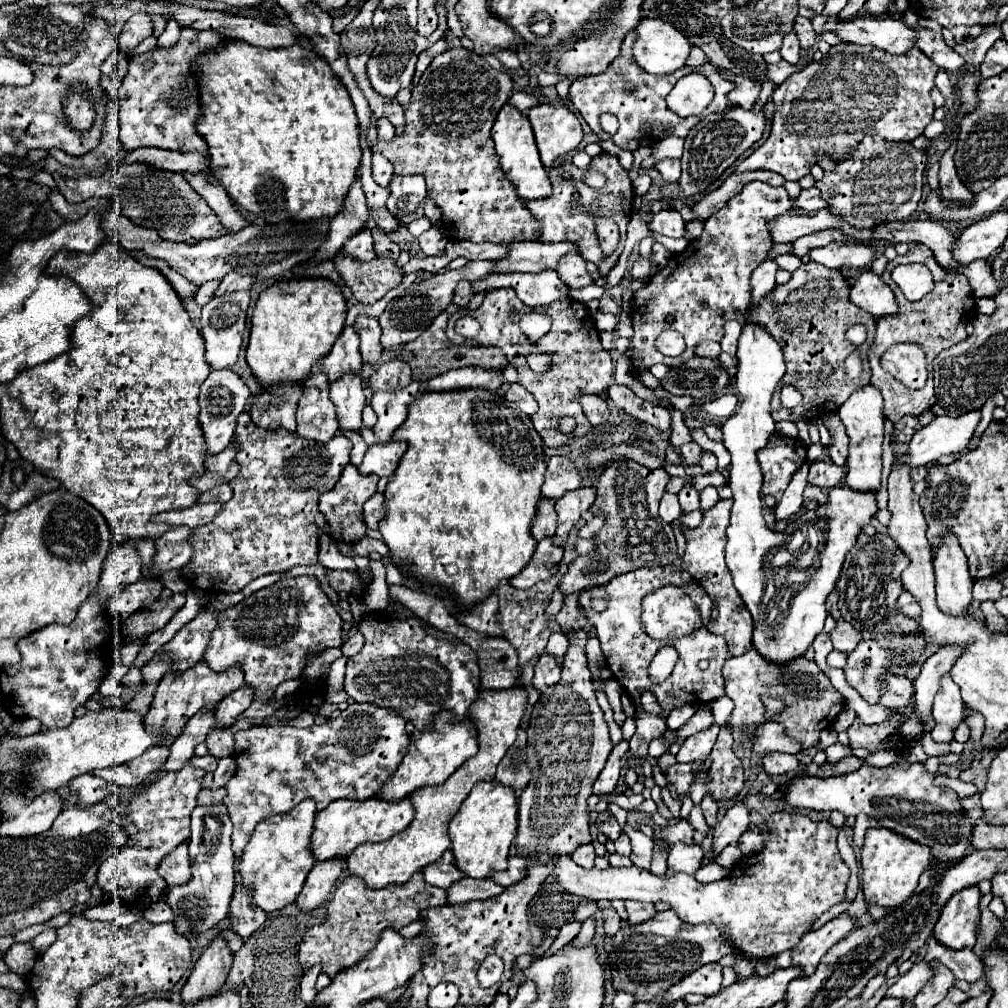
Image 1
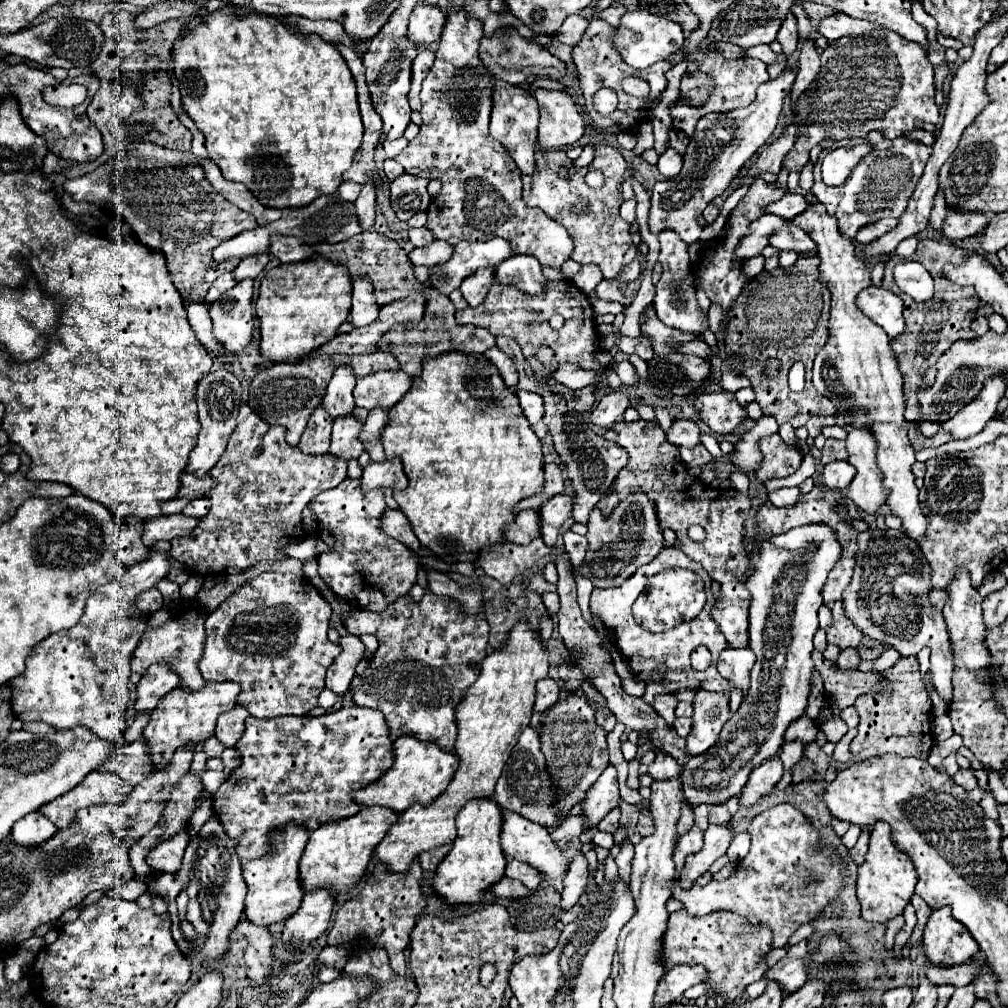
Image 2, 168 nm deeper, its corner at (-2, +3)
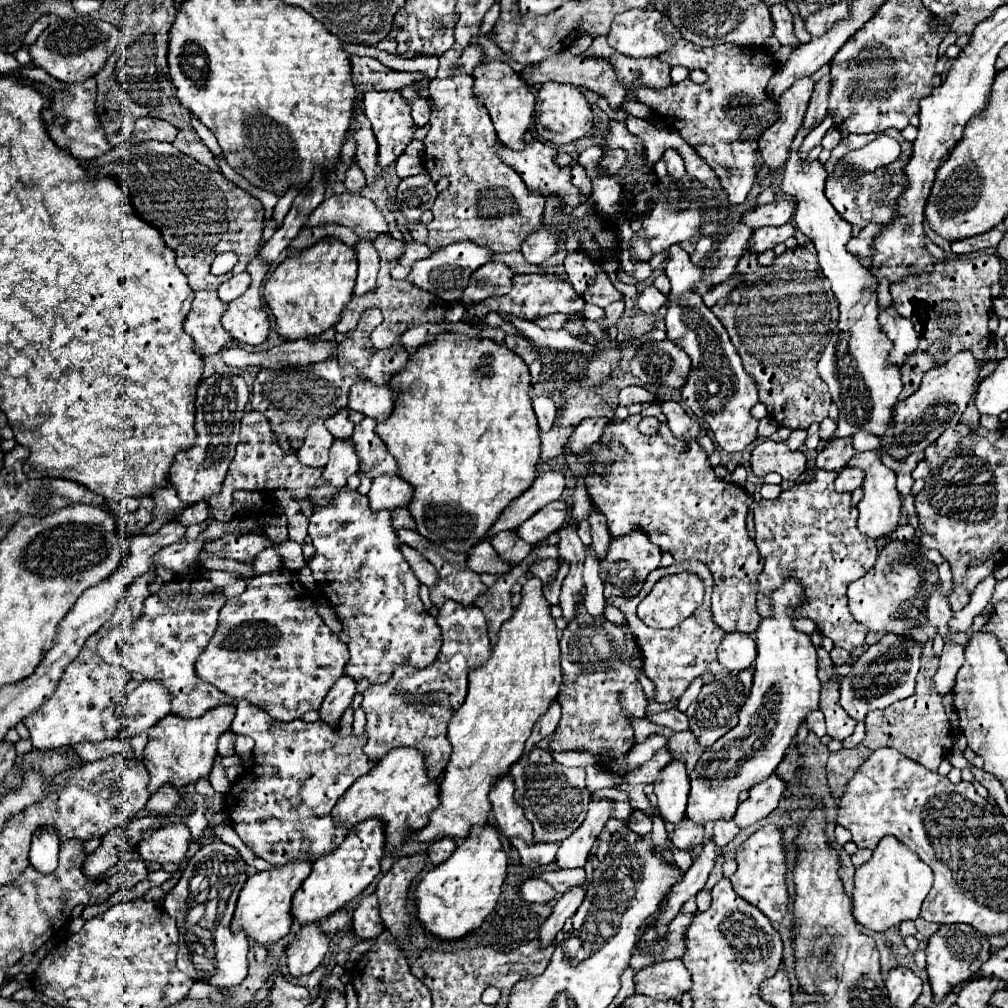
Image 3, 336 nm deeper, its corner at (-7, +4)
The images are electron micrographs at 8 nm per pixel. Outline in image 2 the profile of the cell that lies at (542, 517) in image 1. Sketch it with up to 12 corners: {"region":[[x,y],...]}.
{"region":[[540,510],[518,512],[506,528],[514,544],[530,544],[540,536]]}

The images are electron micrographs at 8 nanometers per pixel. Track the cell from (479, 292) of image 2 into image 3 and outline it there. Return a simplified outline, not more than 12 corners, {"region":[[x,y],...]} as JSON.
{"region":[[503,261],[473,271],[463,299],[481,303],[511,291],[513,271]]}

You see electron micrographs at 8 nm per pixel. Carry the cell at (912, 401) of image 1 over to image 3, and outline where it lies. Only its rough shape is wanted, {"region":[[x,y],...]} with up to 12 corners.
{"region":[[1000,259],[937,261],[891,285],[915,305],[919,351],[901,367],[913,395],[923,371],[971,351],[989,359],[991,285]]}

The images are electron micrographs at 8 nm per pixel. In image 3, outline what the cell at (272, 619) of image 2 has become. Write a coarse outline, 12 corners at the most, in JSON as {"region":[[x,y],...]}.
{"region":[[293,571],[227,599],[195,673],[281,723],[347,647]]}

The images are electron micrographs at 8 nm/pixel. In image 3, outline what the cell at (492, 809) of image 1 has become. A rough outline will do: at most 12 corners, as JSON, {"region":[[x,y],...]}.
{"region":[[473,827],[413,893],[417,921],[459,941],[495,909],[507,853]]}

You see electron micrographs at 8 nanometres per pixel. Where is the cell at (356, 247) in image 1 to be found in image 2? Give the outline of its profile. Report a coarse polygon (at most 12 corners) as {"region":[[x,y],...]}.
{"region":[[370,184],[354,202],[360,228],[374,226],[376,192]]}

